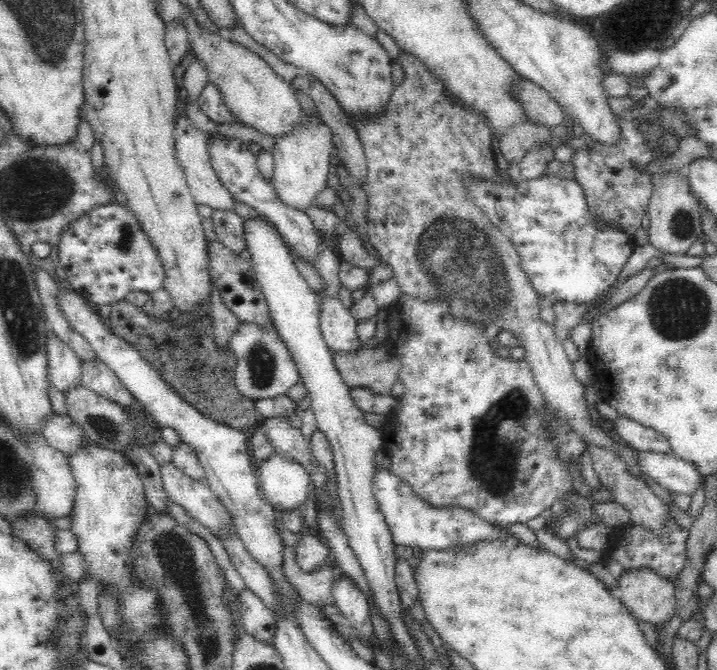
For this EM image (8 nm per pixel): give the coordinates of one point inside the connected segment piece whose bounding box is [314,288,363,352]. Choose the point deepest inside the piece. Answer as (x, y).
(339, 329)

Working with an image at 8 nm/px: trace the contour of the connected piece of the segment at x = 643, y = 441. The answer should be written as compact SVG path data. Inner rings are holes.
M618 415L610 420L614 432L618 432L620 440L624 440L634 451L656 451L656 453L672 453L668 439L660 432L633 421L630 417Z

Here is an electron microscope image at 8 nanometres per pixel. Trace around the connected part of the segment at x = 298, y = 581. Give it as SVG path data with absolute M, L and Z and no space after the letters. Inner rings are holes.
M284 546L282 553L284 575L302 600L319 608L332 604L331 586L338 574L335 566L330 561L325 561L316 570L305 573L296 561L295 548Z

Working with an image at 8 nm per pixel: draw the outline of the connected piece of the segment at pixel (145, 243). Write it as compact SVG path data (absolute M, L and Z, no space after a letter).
M116 201L106 204L84 214L78 221L72 222L68 229L63 231L58 242L59 263L66 273L64 283L81 294L91 304L111 305L121 301L128 292L141 290L151 293L157 288L163 288L165 277L162 261L140 227L132 210L127 206L120 206Z

